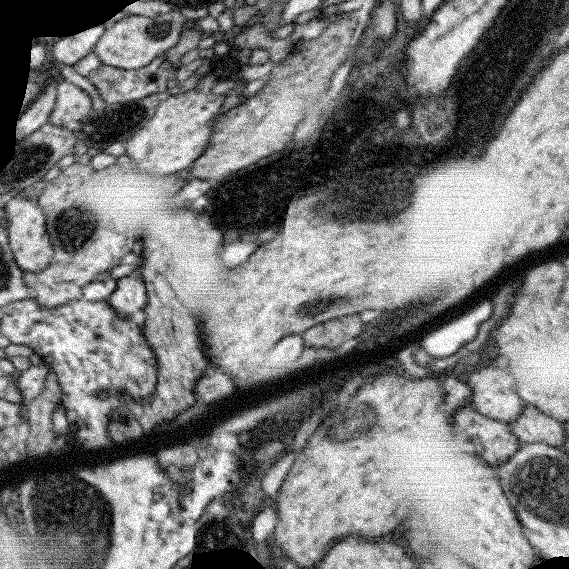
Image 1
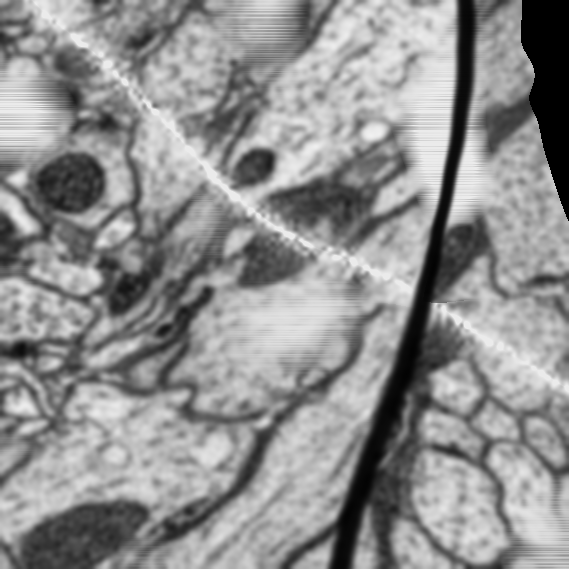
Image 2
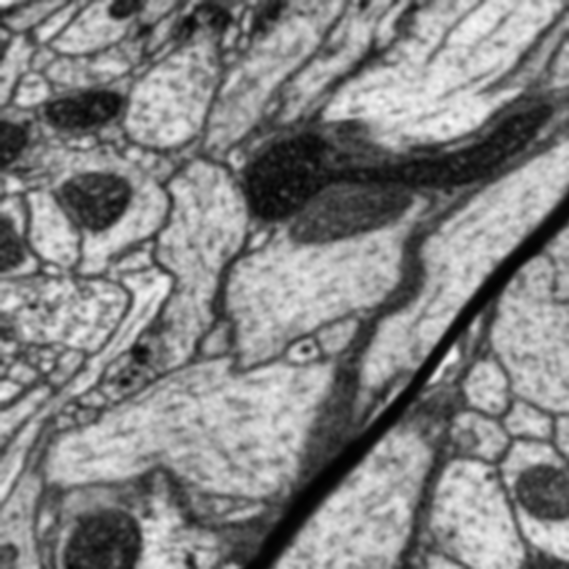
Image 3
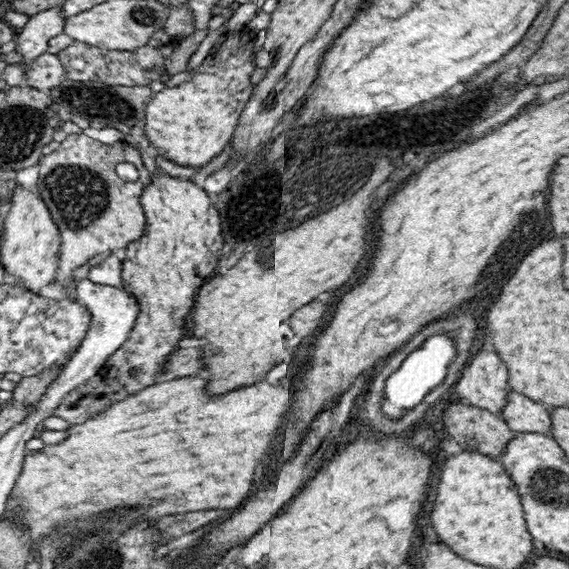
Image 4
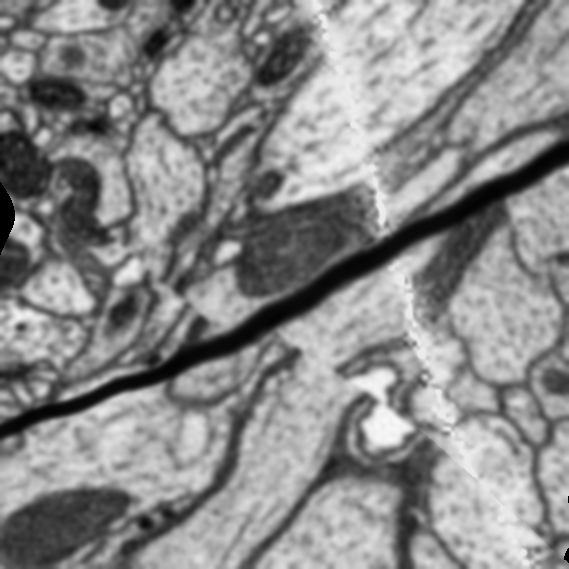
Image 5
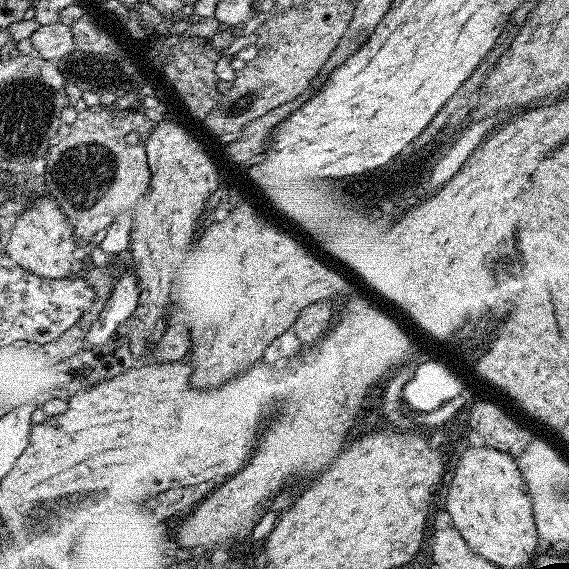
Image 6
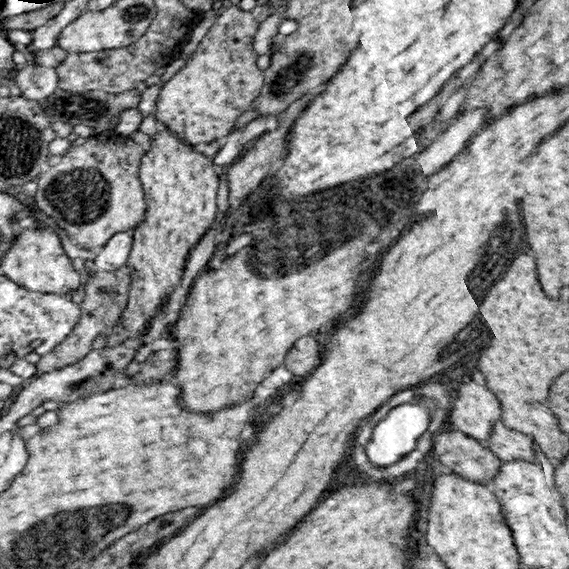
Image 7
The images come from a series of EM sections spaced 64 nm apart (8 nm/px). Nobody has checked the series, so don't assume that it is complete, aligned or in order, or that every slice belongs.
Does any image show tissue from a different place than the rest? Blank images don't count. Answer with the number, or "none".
none

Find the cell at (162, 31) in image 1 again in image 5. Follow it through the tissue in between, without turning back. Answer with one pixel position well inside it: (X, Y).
(77, 12)

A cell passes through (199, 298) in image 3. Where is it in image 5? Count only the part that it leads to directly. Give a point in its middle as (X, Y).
(167, 177)

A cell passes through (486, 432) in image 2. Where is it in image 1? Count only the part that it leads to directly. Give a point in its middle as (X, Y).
(531, 427)

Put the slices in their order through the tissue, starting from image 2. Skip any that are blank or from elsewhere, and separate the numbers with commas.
2, 5, 7, 6, 4, 3, 1

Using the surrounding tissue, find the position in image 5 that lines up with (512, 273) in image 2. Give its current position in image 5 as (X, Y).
(528, 244)

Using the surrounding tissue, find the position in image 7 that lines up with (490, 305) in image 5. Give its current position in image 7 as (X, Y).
(507, 325)

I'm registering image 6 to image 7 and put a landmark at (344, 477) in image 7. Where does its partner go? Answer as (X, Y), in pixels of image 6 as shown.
(362, 433)

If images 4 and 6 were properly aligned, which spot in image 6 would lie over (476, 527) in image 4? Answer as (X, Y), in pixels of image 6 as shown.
(489, 526)

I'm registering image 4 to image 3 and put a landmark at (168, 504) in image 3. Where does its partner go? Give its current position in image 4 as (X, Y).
(154, 520)

